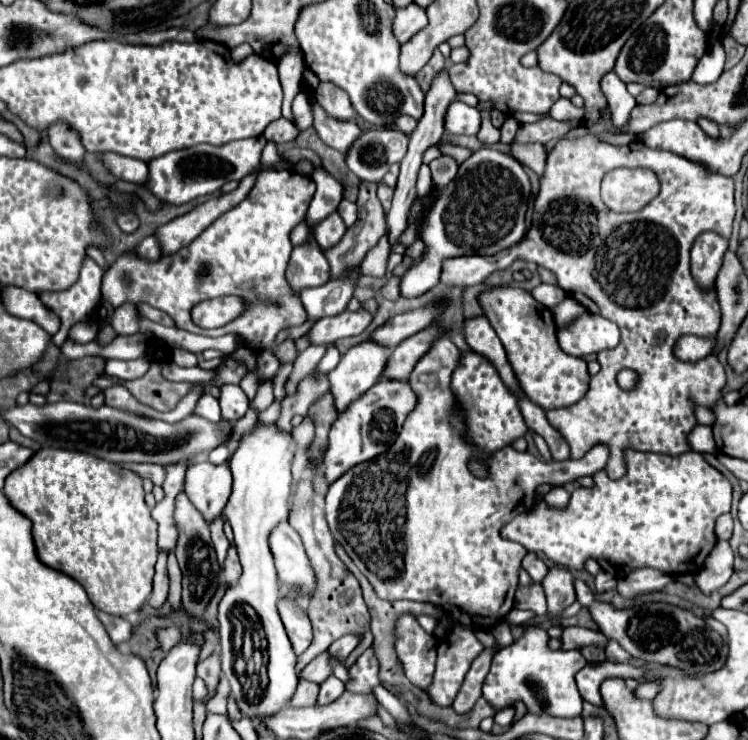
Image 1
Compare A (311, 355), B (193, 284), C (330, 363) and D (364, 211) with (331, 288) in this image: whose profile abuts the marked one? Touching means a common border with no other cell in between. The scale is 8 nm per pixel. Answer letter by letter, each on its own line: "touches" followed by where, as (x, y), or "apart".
A: apart
B: touches (303, 306)
C: apart
D: touches (345, 271)

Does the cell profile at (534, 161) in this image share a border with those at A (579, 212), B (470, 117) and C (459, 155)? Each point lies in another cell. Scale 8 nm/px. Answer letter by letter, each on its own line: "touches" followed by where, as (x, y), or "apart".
A: touches (545, 165)
B: apart
C: apart

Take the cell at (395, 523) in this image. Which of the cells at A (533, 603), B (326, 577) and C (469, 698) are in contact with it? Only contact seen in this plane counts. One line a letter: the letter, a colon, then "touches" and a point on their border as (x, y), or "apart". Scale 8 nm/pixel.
A: touches (514, 595)
B: touches (327, 524)
C: touches (466, 674)

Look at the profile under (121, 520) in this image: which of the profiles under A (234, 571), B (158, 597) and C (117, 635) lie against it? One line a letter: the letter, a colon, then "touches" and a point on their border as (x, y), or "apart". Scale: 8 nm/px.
A: apart
B: touches (153, 577)
C: touches (110, 614)

